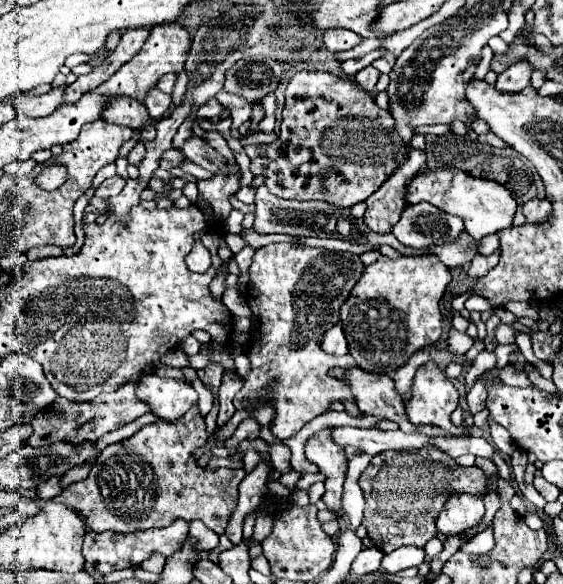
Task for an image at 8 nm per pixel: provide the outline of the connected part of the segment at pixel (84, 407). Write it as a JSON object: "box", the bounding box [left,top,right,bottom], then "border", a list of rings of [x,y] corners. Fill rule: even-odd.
{"box":[27,380,151,446],"border":[[[139,380],[125,382],[115,392],[99,394],[95,400],[89,400],[89,402],[73,402],[67,398],[57,398],[55,404],[51,404],[51,408],[41,410],[31,420],[33,434],[27,440],[27,444],[29,446],[47,446],[57,440],[67,440],[67,442],[79,444],[85,440],[97,440],[103,434],[113,432],[127,422],[133,422],[135,418],[151,412],[151,408],[147,408],[147,404],[143,404],[143,400],[135,400],[135,388],[139,388]]]}

